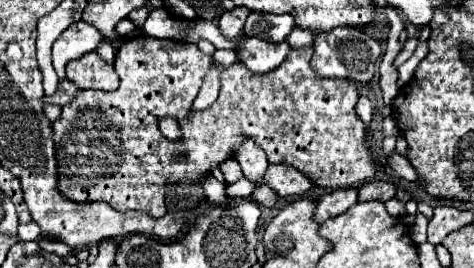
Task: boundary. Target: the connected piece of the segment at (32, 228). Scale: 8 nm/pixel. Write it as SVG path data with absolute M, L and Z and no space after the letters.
M29 221L27 225L19 225L19 239L23 241L37 241L41 235L41 229L35 221Z

